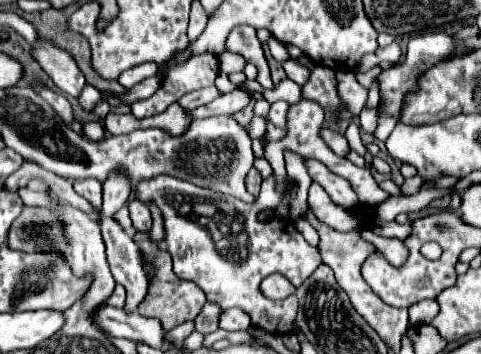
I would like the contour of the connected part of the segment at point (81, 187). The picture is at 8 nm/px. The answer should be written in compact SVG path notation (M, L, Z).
M75 180L73 188L77 194L87 198L95 208L101 208L101 182L99 180Z

